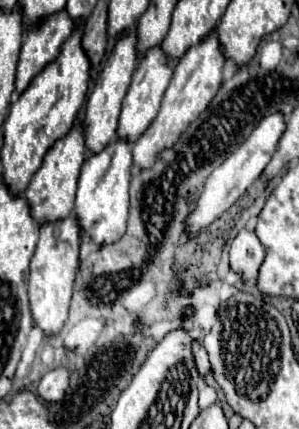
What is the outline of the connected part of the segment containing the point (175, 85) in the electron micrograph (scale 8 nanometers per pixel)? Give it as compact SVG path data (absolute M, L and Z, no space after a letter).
M211 33L201 45L191 47L185 53L185 57L173 67L171 83L163 95L157 117L153 119L153 123L149 125L145 135L137 143L133 143L133 165L137 169L153 167L157 155L161 151L173 147L177 143L177 139L181 137L181 133L189 127L189 123L193 123L201 115L201 111L207 109L207 105L211 103L211 99L215 97L215 93L219 89L219 83L223 77L223 65L225 65L225 57L219 51L217 35Z

